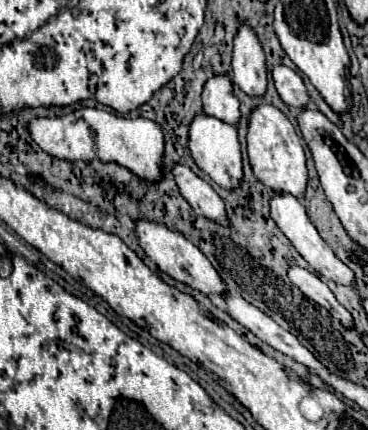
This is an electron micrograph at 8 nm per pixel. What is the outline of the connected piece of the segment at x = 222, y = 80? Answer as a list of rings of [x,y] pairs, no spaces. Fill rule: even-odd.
[[[215,75],[203,87],[203,111],[225,123],[237,125],[239,121],[239,99],[233,93],[229,75]]]

